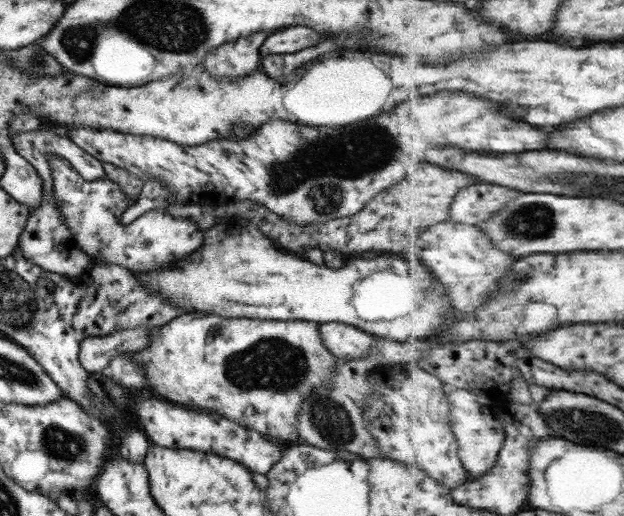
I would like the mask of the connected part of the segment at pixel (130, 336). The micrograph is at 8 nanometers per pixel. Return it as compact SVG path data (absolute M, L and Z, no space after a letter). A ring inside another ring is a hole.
M149 327L118 329L103 337L86 337L79 342L77 359L91 375L106 371L111 357L121 352L136 352L148 346Z

